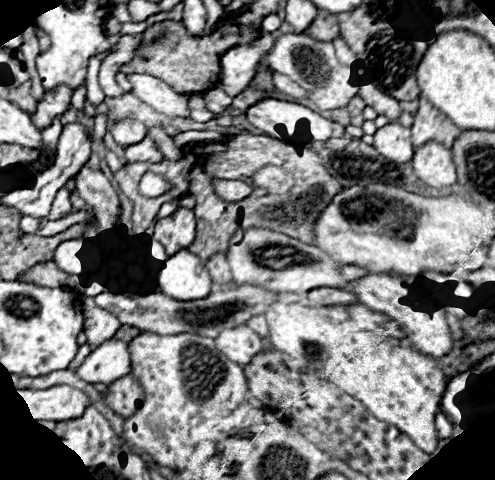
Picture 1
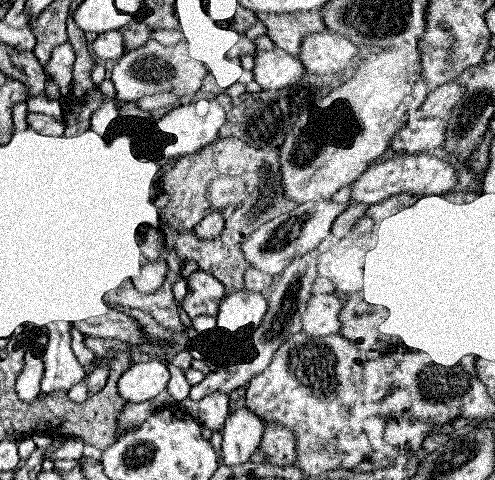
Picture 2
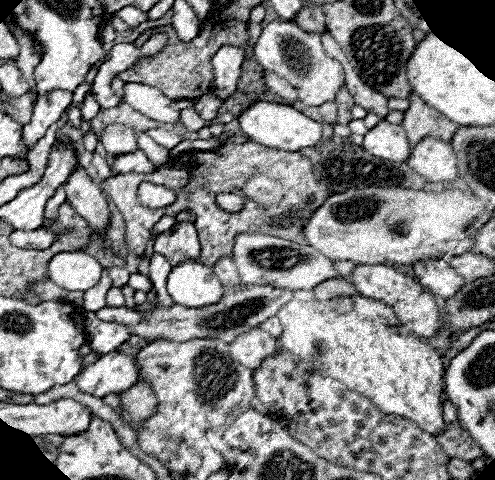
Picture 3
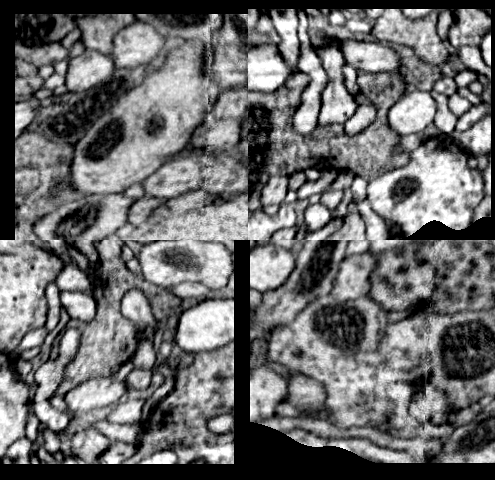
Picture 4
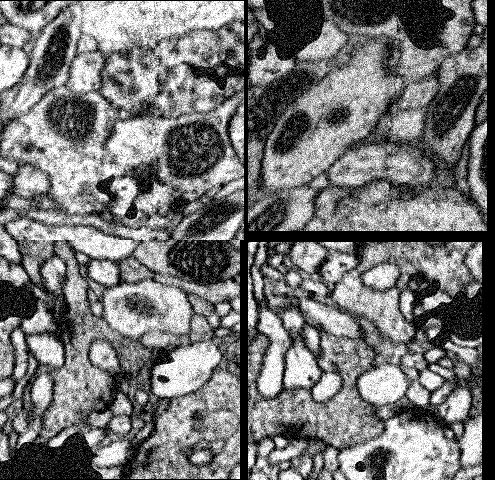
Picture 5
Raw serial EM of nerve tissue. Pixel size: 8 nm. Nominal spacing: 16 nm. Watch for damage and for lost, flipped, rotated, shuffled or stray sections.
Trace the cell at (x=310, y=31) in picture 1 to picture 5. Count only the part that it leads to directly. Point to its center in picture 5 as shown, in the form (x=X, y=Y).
(x=132, y=271)

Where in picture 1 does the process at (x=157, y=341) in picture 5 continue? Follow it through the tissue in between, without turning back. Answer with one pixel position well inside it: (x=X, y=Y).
(x=284, y=84)

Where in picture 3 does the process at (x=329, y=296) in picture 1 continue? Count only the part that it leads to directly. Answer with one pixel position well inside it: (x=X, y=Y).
(x=331, y=289)

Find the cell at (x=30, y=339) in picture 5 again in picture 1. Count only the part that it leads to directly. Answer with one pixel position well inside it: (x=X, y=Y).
(x=195, y=14)

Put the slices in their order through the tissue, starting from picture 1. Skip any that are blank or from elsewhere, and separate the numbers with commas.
1, 2, 3, 4, 5

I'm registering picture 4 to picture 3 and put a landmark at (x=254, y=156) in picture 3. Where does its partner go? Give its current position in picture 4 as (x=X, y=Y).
(x=209, y=366)

